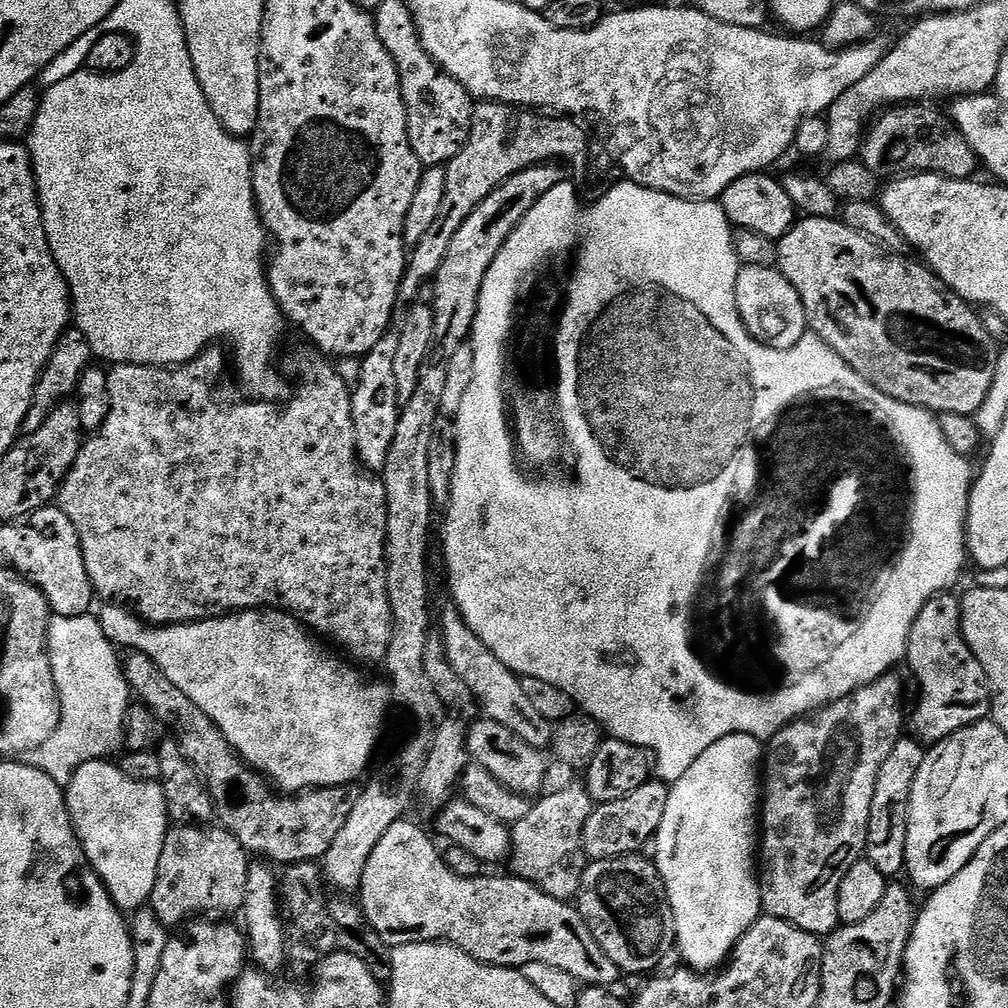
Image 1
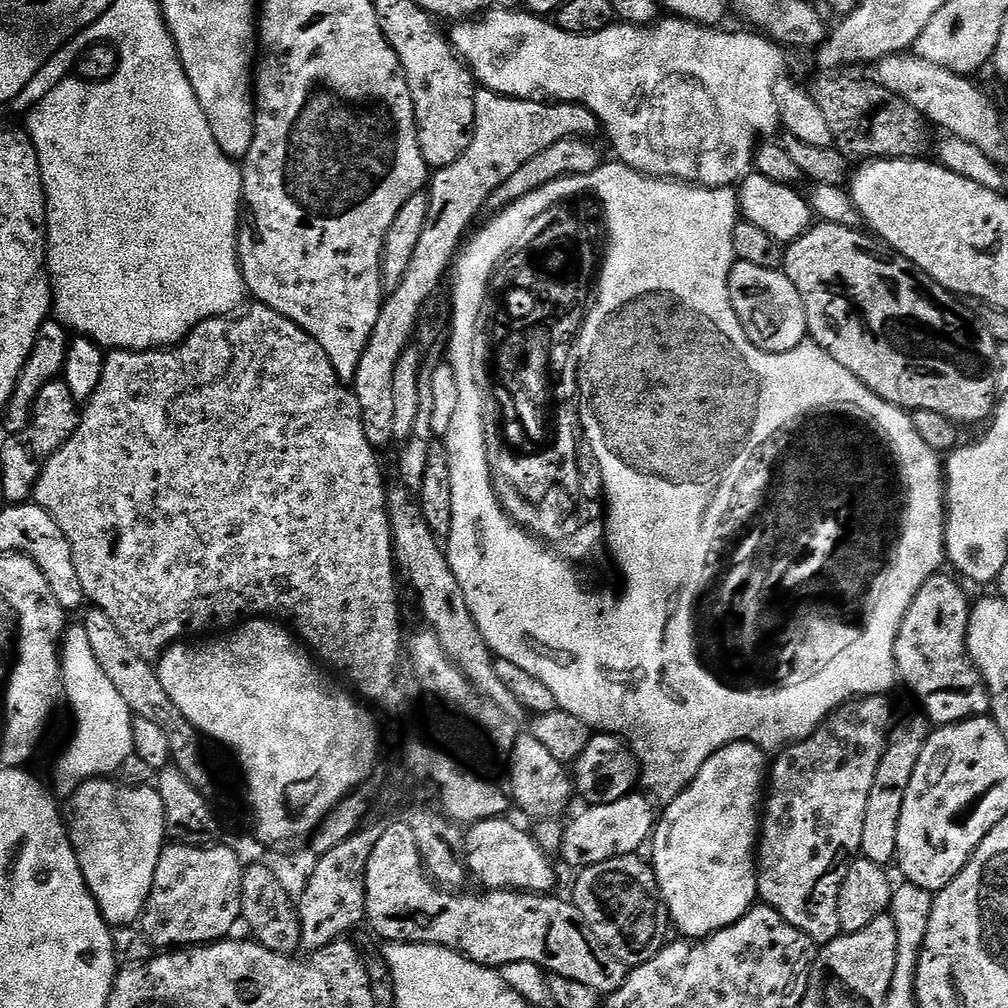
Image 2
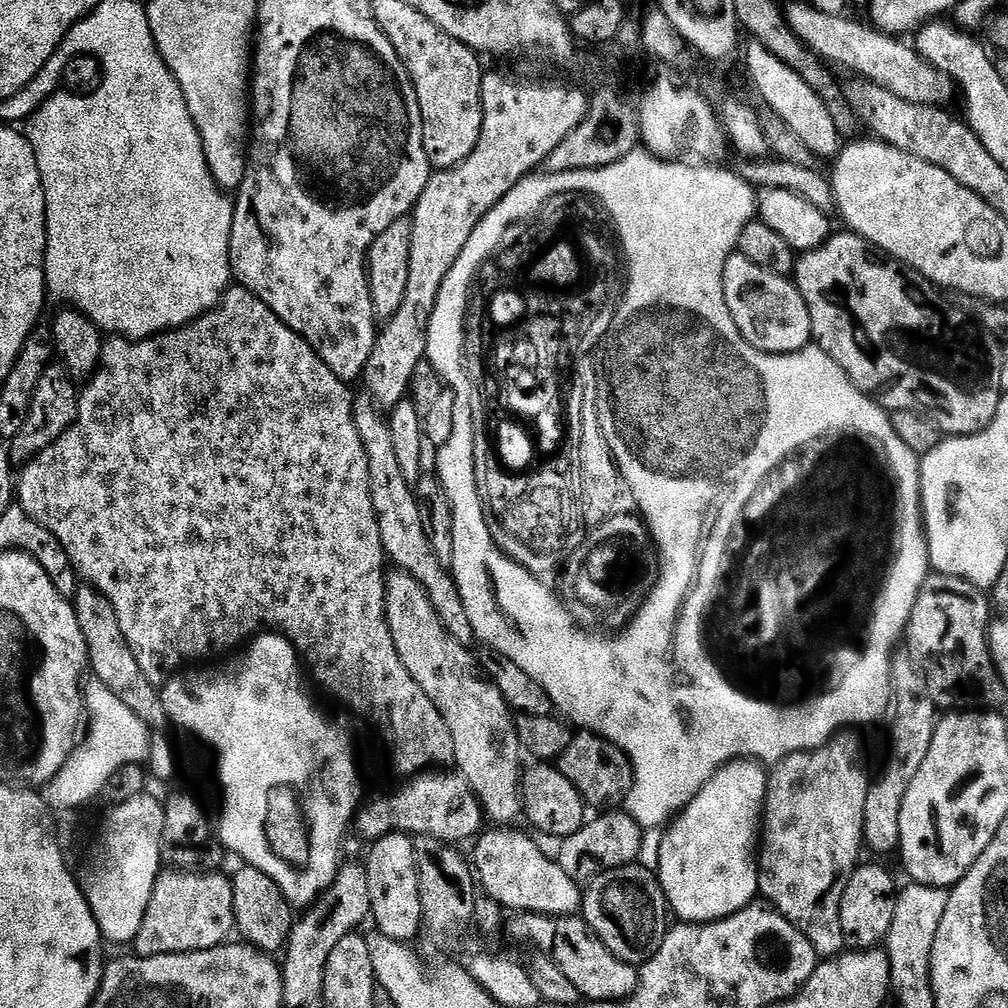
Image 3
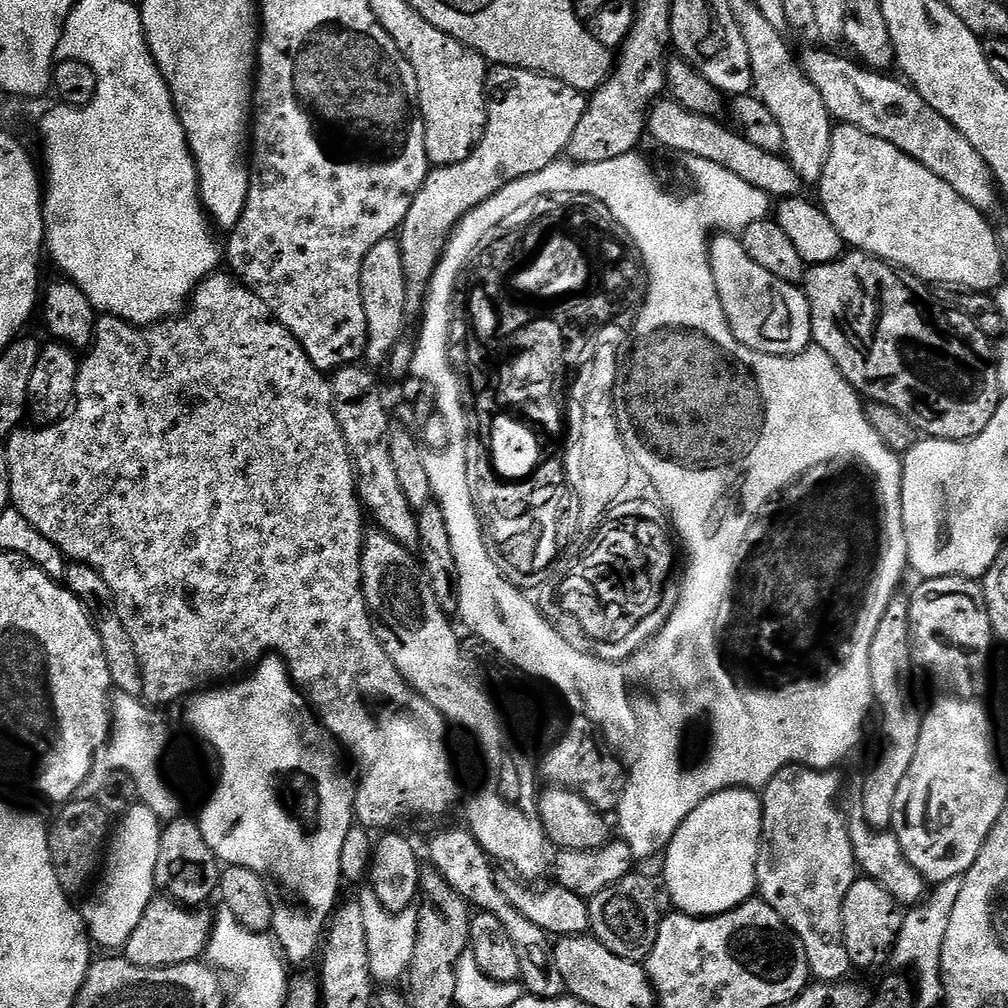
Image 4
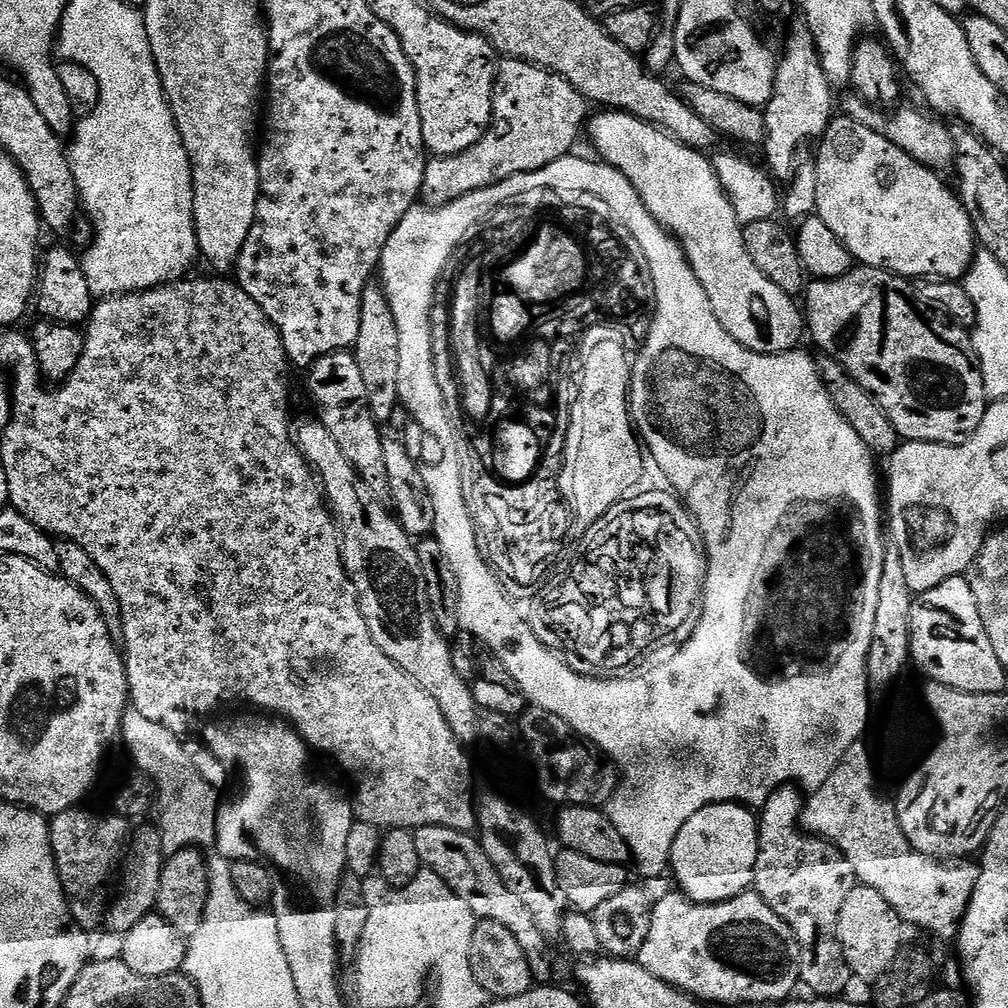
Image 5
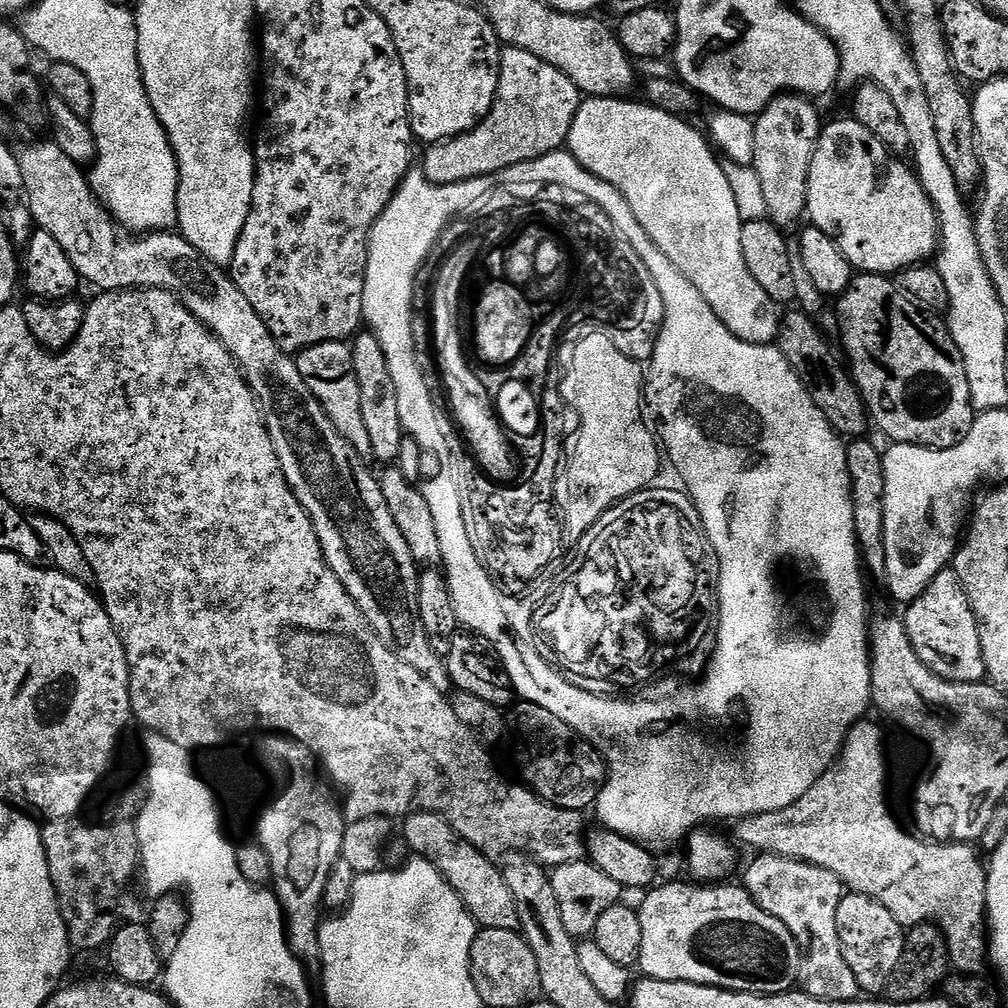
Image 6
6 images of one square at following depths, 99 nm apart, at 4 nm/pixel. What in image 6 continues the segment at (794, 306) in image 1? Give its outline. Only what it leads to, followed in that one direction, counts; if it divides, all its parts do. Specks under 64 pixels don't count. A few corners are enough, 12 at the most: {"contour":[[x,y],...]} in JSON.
{"contour":[[594,96],[567,151],[630,202],[740,340],[782,308],[742,258],[713,145],[647,102]]}

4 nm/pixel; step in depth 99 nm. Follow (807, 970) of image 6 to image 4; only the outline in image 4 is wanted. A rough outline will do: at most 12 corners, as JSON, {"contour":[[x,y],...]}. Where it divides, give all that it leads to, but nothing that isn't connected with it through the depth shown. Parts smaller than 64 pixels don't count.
{"contour":[[789,764],[762,790],[759,899],[809,973],[853,971],[858,878],[839,771]]}

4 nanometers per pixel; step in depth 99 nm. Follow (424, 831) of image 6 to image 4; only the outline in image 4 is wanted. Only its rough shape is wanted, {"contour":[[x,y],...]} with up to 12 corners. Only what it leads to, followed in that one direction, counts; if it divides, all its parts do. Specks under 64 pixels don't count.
{"contour":[[471,832],[429,842],[429,865],[473,909],[494,914],[527,995],[565,995],[549,933],[504,896]]}

